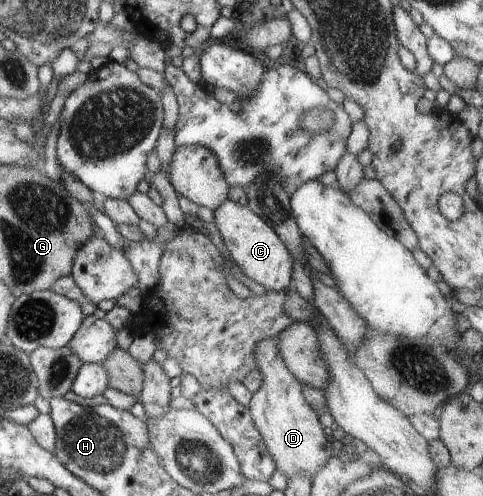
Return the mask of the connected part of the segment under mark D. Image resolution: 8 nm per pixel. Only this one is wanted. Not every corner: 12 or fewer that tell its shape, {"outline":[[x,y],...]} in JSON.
{"outline":[[257,342],[248,408],[277,471],[315,477],[336,443],[289,372]]}

